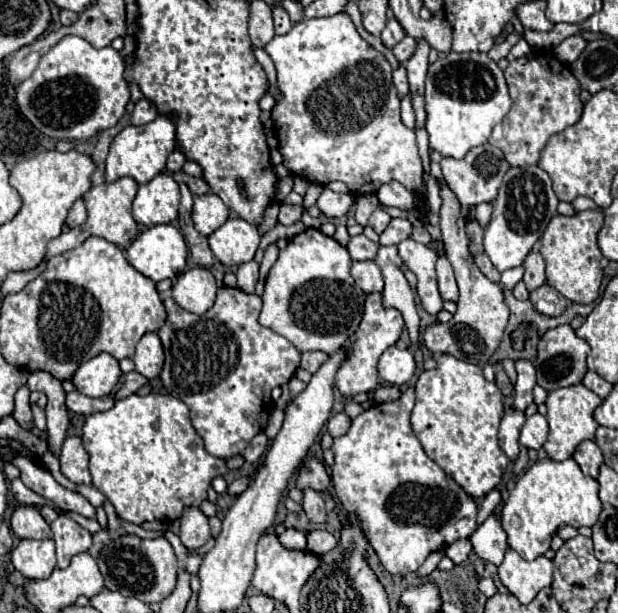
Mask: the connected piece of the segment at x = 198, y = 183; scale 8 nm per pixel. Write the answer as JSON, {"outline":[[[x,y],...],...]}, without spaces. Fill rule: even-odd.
{"outline":[[[177,172],[177,174],[173,174],[173,178],[175,178],[177,182],[187,184],[189,190],[191,190],[195,196],[209,192],[209,186],[207,186],[207,182],[205,182],[203,178],[193,178],[193,176],[187,176],[185,172]]]}

